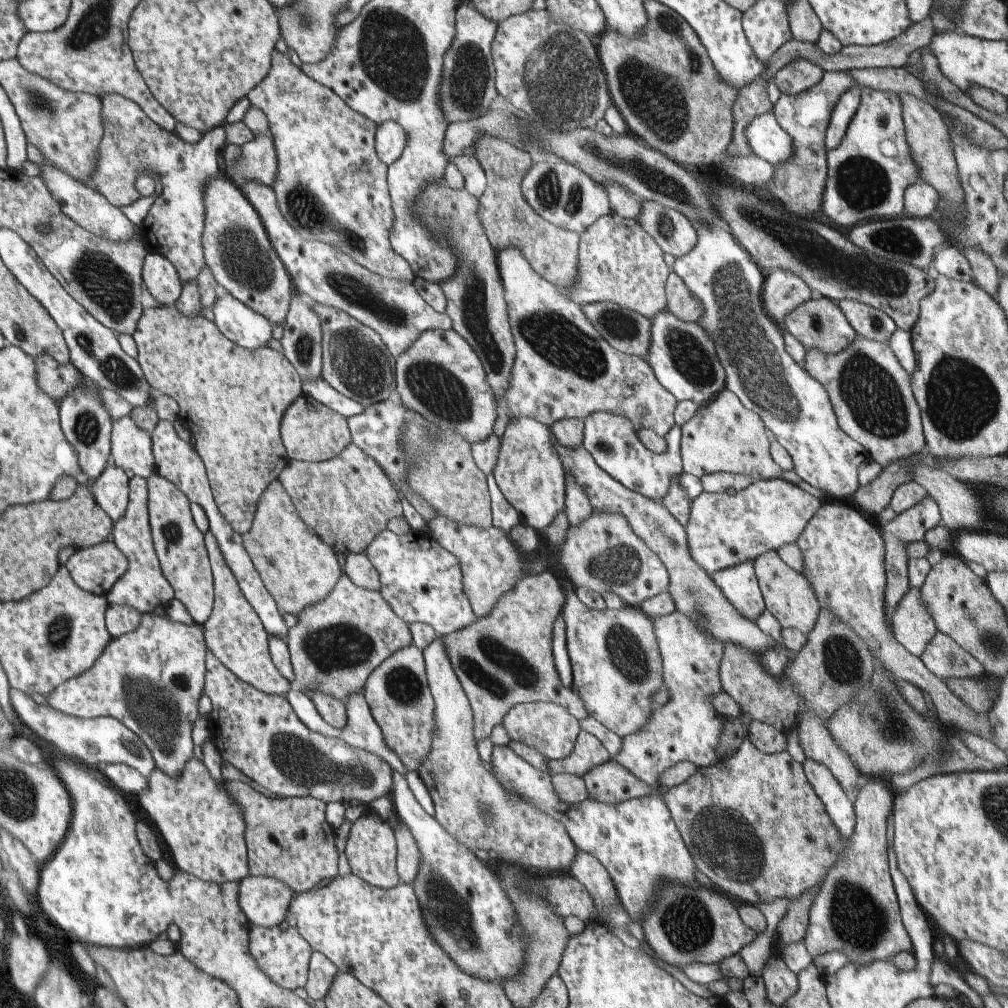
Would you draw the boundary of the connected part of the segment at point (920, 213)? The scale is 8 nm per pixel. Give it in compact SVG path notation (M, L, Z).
M923 180L907 186L903 194L904 216L912 218L935 217L938 194Z

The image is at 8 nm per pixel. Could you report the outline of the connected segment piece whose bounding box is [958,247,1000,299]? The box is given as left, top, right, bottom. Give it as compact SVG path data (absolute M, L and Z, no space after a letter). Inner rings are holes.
M961 248L965 259L970 265L972 273L972 283L982 292L985 292L991 299L995 299L998 292L1000 278L985 254L982 254L978 249Z

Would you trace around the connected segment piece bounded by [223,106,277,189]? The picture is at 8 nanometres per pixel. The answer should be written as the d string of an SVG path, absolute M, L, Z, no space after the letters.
M250 106L241 121L252 138L240 147L234 165L227 165L223 174L238 189L252 181L271 187L275 181L277 160L265 114Z

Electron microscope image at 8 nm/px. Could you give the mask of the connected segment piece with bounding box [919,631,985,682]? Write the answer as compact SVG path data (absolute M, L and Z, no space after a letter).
M938 631L927 642L919 658L925 668L943 682L951 677L978 679L985 674L983 666L971 654Z

